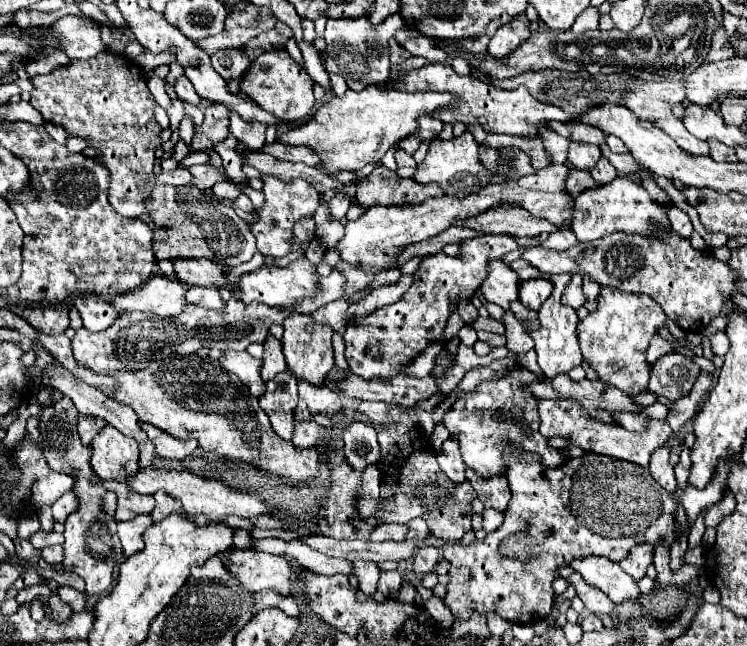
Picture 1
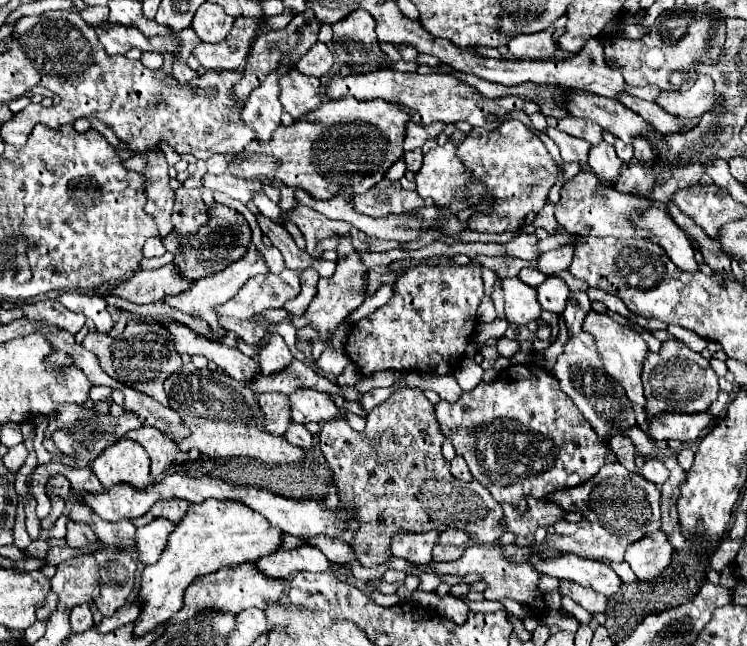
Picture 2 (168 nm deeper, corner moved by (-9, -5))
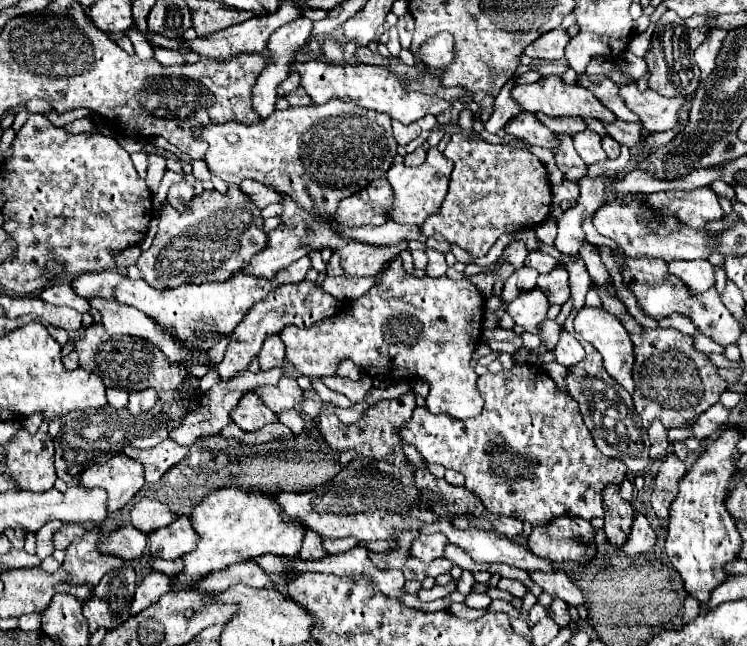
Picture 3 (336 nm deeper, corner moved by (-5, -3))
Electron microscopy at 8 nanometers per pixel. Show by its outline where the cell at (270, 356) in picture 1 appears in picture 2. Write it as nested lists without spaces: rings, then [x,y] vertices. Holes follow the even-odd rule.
[[[272,336],[268,340],[268,344],[260,350],[258,356],[260,356],[260,372],[264,376],[284,370],[294,358],[292,352],[288,350],[286,342],[282,340],[282,336]]]

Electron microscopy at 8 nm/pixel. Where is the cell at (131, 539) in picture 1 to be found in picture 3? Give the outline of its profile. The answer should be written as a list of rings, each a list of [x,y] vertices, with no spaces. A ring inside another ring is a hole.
[[[188,516],[176,518],[164,528],[156,528],[148,534],[148,550],[156,558],[174,560],[196,548],[198,534],[190,528]]]

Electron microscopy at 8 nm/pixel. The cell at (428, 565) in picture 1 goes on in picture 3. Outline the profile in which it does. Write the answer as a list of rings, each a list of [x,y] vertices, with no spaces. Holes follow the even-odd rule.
[[[446,544],[446,550],[444,550],[444,558],[448,558],[450,562],[454,562],[456,566],[460,566],[462,570],[468,570],[468,572],[478,572],[478,570],[486,570],[486,564],[478,564],[470,558],[470,554],[454,544]]]

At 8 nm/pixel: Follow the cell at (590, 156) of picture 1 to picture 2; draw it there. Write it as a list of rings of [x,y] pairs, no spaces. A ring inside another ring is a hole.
[[[550,126],[544,128],[542,132],[544,132],[548,138],[552,138],[552,140],[556,142],[556,146],[558,146],[560,152],[562,152],[564,162],[578,162],[580,166],[586,166],[590,142],[586,142],[586,140],[582,140],[582,138],[568,136],[568,134],[562,134],[560,130],[550,128]]]

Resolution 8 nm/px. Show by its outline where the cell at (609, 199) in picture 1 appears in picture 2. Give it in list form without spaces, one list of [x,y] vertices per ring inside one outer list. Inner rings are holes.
[[[652,208],[642,216],[634,214],[634,222],[640,228],[648,228],[658,238],[658,244],[664,248],[664,252],[680,270],[686,270],[686,272],[698,270],[698,264],[694,260],[694,250],[684,230],[672,218],[668,218],[666,212]]]

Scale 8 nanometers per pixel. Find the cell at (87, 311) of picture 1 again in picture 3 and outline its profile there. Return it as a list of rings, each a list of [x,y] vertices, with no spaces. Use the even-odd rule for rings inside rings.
[[[54,284],[50,288],[44,288],[40,292],[40,298],[54,306],[70,306],[80,314],[90,310],[90,300],[84,296],[78,296],[70,284]]]

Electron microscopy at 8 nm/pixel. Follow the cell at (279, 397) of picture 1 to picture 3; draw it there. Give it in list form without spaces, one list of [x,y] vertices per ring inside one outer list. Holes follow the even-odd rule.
[[[246,392],[246,396],[238,402],[238,408],[230,414],[230,418],[246,432],[278,422],[278,416],[270,412],[270,408],[262,402],[262,398],[256,392]]]

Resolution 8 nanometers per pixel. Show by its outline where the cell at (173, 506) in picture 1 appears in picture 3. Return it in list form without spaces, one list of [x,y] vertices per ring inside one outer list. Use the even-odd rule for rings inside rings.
[[[150,498],[138,500],[130,514],[132,514],[132,524],[144,534],[152,532],[154,528],[162,528],[176,518],[166,504],[158,500],[150,500]]]

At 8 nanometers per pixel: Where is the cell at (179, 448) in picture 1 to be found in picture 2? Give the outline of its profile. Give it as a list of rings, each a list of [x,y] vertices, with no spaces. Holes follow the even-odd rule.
[[[150,426],[130,430],[126,434],[126,438],[130,438],[132,442],[138,442],[148,452],[148,456],[152,460],[150,468],[152,468],[154,478],[158,478],[164,470],[168,470],[174,464],[196,460],[200,456],[198,450],[188,450],[188,452],[178,450],[178,446],[170,438],[166,438],[164,434],[160,434],[158,430],[150,428]]]

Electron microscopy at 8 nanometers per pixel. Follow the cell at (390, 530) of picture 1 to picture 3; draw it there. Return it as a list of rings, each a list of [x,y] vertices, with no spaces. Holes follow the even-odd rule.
[[[440,532],[436,534],[420,534],[412,546],[410,546],[410,556],[412,558],[418,558],[422,562],[430,562],[430,560],[436,560],[442,556],[444,552],[444,544],[446,544],[446,536],[442,536]]]

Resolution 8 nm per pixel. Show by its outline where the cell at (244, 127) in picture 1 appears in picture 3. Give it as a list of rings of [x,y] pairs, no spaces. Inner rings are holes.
[[[302,16],[302,20],[296,20],[294,24],[286,24],[286,26],[278,28],[278,30],[270,36],[270,40],[268,40],[268,44],[266,44],[268,64],[266,64],[266,68],[262,70],[262,74],[258,76],[258,80],[256,80],[254,88],[252,88],[252,108],[254,108],[254,112],[256,112],[262,120],[266,120],[266,116],[270,116],[270,114],[276,110],[276,100],[278,100],[276,88],[288,78],[290,66],[292,66],[292,62],[294,62],[294,56],[296,56],[296,52],[300,52],[302,46],[308,42],[310,30],[312,30],[312,22],[310,22],[306,16]]]

